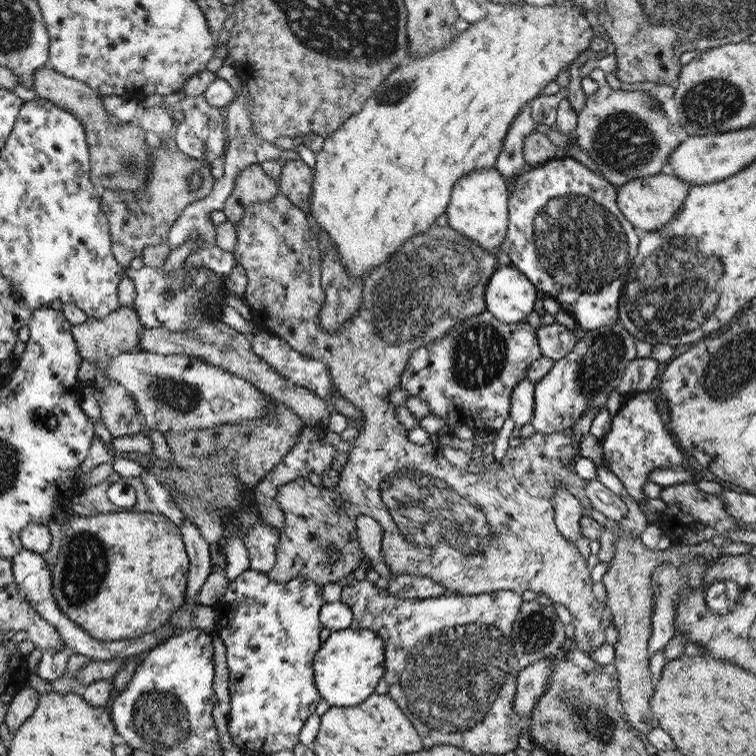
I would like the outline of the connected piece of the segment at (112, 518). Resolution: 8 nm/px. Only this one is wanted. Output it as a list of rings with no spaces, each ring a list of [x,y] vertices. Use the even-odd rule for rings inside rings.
[[[108,512],[97,513],[94,516],[74,516],[70,521],[70,528],[67,529],[65,535],[61,538],[61,546],[56,558],[56,565],[53,566],[53,598],[57,600],[60,611],[70,617],[70,620],[76,621],[86,633],[99,641],[121,641],[133,639],[148,633],[157,631],[184,606],[186,600],[186,584],[189,582],[190,558],[186,552],[184,537],[177,524],[172,523],[168,517],[146,512]]]

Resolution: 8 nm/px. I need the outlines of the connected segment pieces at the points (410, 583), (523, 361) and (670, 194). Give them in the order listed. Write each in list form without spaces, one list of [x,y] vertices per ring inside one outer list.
[[[401,574],[389,581],[388,591],[390,595],[398,595],[400,598],[434,598],[451,594],[448,587],[442,583],[436,583],[428,576]]]
[[[486,310],[456,324],[444,334],[444,338],[410,352],[408,368],[400,380],[401,388],[406,389],[411,396],[428,401],[430,414],[443,417],[448,423],[445,428],[450,434],[456,434],[456,424],[466,424],[477,434],[500,430],[504,420],[510,416],[514,388],[520,380],[527,378],[528,367],[534,360],[543,356],[536,332],[526,320],[517,324],[503,324]]]
[[[668,172],[658,173],[644,178],[634,179],[617,188],[617,205],[621,213],[641,233],[662,228],[678,211],[688,195],[692,184],[672,176]]]

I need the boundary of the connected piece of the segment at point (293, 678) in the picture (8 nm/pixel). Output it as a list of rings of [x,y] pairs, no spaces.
[[[249,568],[229,582],[224,596],[212,606],[217,616],[215,632],[226,647],[229,670],[231,711],[228,730],[232,741],[245,754],[249,751],[258,754],[294,751],[304,723],[315,713],[321,696],[315,686],[312,661],[321,645],[323,626],[319,612],[324,604],[322,588],[323,585],[306,577],[277,583],[270,580],[267,573]]]

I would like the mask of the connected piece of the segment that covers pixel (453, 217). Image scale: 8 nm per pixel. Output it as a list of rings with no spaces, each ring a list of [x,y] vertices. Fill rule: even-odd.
[[[494,167],[474,169],[454,184],[451,199],[446,209],[448,224],[454,231],[476,241],[484,249],[498,254],[502,239],[508,232],[509,193],[511,186],[502,173]]]

